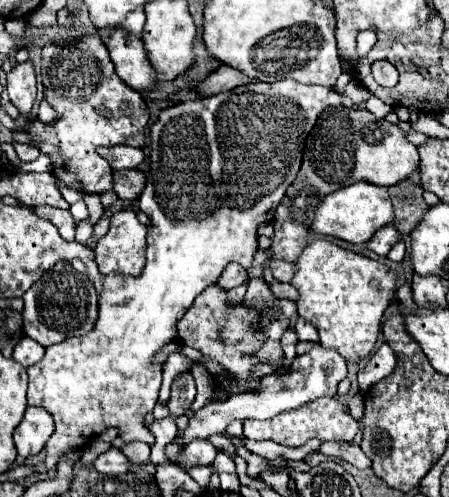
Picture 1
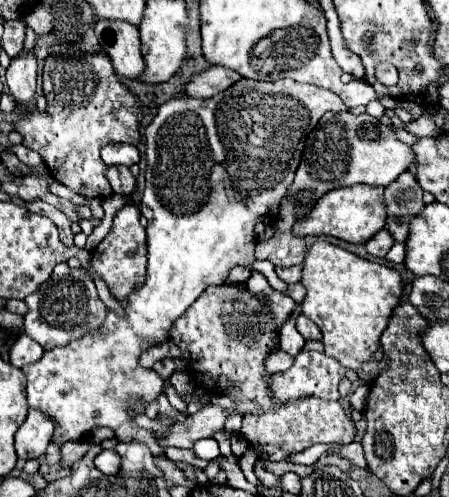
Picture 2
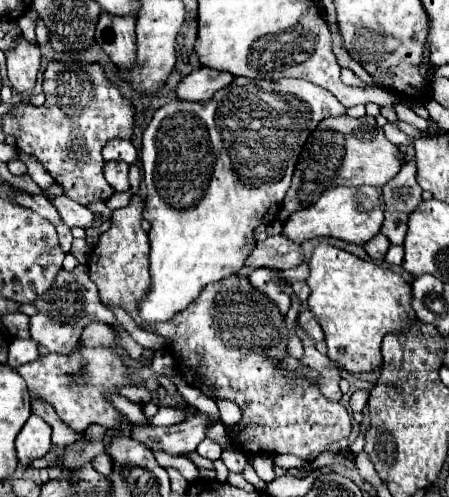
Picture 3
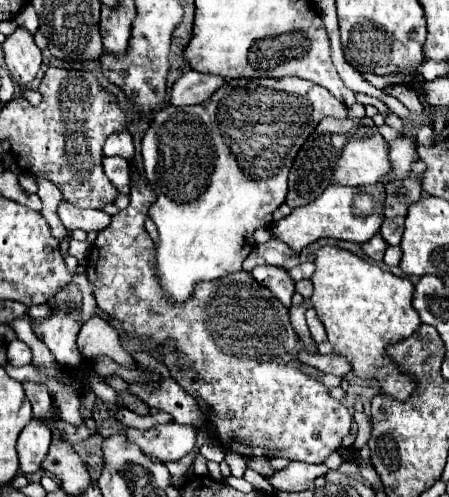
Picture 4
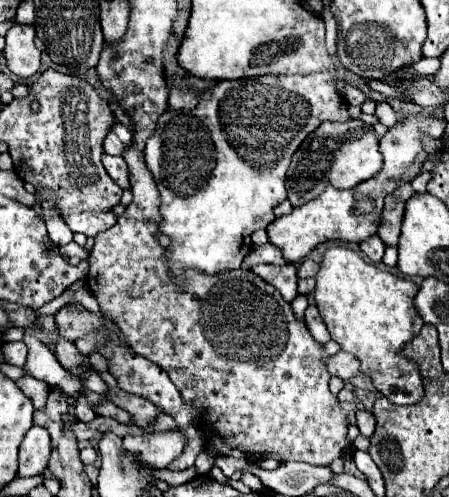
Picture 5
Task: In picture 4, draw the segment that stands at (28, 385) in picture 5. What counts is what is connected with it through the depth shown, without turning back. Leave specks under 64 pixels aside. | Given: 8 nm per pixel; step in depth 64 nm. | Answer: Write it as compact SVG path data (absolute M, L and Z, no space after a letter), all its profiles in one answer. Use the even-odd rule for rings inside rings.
M22 382L22 386L26 390L26 398L30 400L30 404L34 408L34 416L48 418L50 408L52 408L52 400L48 396L48 388L40 388L40 384L28 384L28 382Z

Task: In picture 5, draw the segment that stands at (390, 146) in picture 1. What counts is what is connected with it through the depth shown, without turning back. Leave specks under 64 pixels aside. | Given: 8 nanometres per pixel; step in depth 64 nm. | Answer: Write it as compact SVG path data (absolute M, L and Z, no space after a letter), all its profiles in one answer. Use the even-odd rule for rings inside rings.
M346 120L346 122L324 122L318 130L306 136L306 140L300 144L298 152L292 156L288 176L286 176L286 188L288 188L288 200L292 206L300 206L324 192L326 182L334 188L354 188L356 184L372 178L382 168L382 154L378 152L378 138L372 134L372 126L362 120ZM262 244L262 246L254 246L252 252L244 258L242 268L250 270L256 264L286 264L286 260L282 258L282 250L272 246L272 244Z

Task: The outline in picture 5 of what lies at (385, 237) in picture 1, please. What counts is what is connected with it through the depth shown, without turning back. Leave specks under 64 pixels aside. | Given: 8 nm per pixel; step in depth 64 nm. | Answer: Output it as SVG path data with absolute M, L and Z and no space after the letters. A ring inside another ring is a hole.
M374 234L374 236L370 236L370 238L366 238L362 244L360 244L360 250L372 260L372 262L380 262L382 260L382 256L384 256L384 244L382 244L382 240Z

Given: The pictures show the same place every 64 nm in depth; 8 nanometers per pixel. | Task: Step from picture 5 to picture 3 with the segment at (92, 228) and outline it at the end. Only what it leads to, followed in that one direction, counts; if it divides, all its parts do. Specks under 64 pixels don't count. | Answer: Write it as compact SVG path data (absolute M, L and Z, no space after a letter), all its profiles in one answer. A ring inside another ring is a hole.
M68 196L56 198L56 200L54 200L54 206L58 208L58 214L60 214L60 218L64 220L64 224L66 224L68 228L74 228L74 226L92 228L98 220L102 220L100 214L90 212L86 206L80 206L78 202L70 200Z

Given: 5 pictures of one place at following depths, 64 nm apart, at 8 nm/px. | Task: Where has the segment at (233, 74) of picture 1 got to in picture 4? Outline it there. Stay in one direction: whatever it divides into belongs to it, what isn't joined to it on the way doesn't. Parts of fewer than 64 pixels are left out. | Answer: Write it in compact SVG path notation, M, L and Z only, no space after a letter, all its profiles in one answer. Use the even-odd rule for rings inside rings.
M186 72L174 86L170 104L172 106L192 106L202 104L208 100L220 86L224 84L224 78L212 76L212 74L200 74L200 72Z

